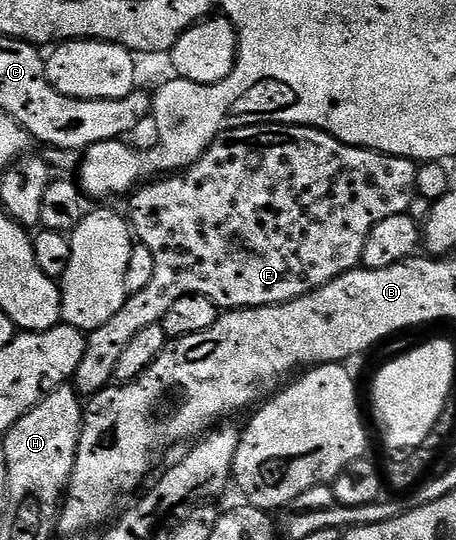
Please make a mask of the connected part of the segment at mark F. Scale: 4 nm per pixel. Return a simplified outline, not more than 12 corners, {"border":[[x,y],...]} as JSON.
{"border":[[224,132],[128,217],[156,270],[86,337],[109,388],[176,298],[292,302],[359,267],[419,165]]}

